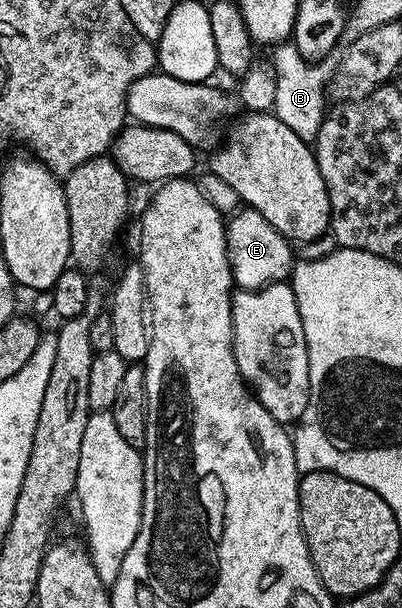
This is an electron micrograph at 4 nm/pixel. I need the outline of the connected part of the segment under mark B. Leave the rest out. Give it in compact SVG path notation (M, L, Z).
M286 40L271 50L271 61L275 70L275 100L272 113L277 115L295 136L304 142L312 143L316 139L321 122L327 117L327 87L331 81L330 75L325 75L324 65L308 62L294 48L292 41Z

